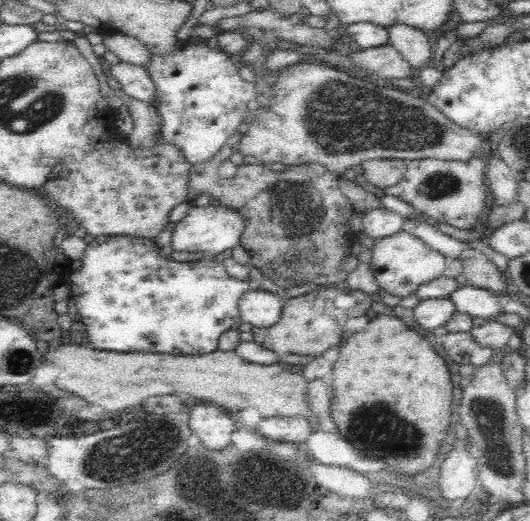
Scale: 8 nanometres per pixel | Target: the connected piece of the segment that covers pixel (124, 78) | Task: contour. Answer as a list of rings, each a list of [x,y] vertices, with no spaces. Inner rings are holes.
[[[120,61],[111,65],[106,74],[110,74],[120,83],[121,90],[126,96],[155,104],[157,100],[156,82],[150,78],[146,67]]]

